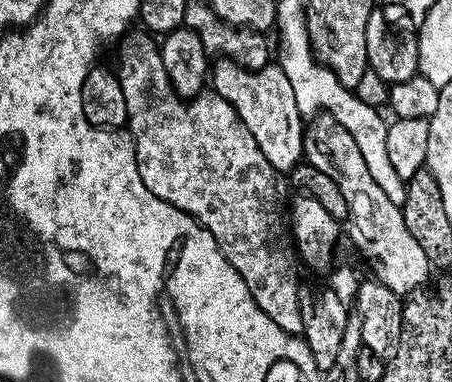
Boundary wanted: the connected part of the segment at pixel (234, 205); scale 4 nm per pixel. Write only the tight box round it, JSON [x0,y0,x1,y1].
[117,30,304,337]

